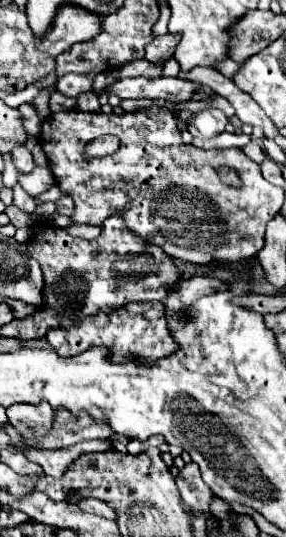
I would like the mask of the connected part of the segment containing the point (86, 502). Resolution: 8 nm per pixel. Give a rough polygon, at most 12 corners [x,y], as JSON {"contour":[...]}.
{"contour":[[83,498],[79,506],[83,512],[99,514],[115,520],[113,508],[97,498]]}

